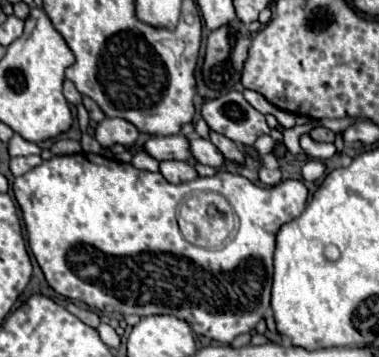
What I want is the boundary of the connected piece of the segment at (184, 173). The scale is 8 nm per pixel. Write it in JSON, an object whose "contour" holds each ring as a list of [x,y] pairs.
{"contour":[[[161,161],[159,169],[169,183],[183,183],[183,181],[193,181],[197,177],[195,167],[191,167],[187,161]]]}

